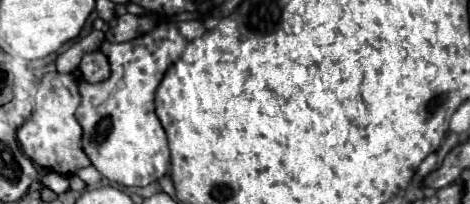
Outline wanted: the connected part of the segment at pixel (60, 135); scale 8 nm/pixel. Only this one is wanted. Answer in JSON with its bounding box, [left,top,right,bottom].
[17,74,91,176]

